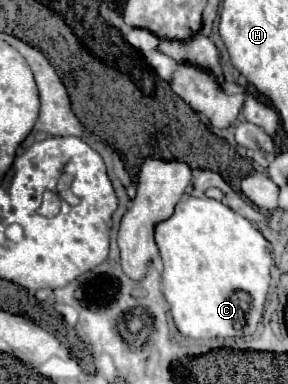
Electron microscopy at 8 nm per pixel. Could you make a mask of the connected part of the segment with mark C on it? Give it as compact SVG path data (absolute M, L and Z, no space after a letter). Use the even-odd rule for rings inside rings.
M184 196L176 204L176 212L156 226L156 244L162 256L162 290L170 304L176 328L196 340L212 338L244 338L256 332L262 318L264 300L270 288L272 256L268 240L240 214L212 198Z

